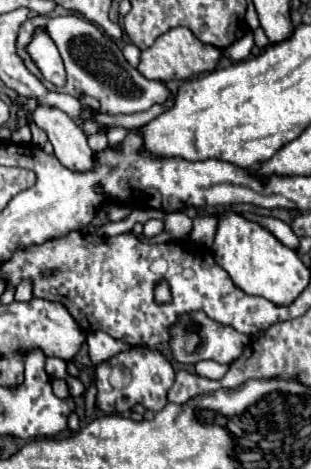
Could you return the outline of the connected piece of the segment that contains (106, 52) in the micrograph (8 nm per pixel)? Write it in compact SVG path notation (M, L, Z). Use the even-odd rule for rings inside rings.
M32 16L20 26L18 34L18 54L24 58L24 64L28 70L52 92L64 92L74 98L78 98L84 106L104 112L104 114L136 114L146 112L154 104L162 104L168 100L170 92L168 88L158 80L146 80L136 68L132 68L126 58L122 56L120 46L108 38L104 32L100 32L92 22L82 20L78 16L58 16L58 18L44 18L44 16ZM34 28L46 28L50 38L54 40L64 66L66 66L66 84L54 86L50 84L42 72L36 70L36 64L26 56L26 44L30 44L30 36L34 36Z

